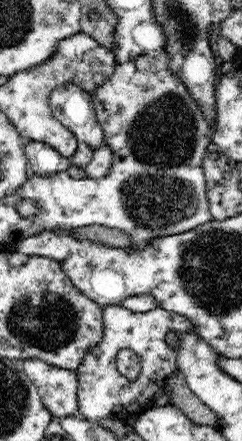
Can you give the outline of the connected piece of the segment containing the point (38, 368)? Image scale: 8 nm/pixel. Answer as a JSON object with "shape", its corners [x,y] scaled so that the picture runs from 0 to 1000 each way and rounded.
{"shape":[[[149,814],[99,816],[95,846],[153,878],[165,907],[211,941],[248,950],[322,939],[326,866],[310,841]]]}

